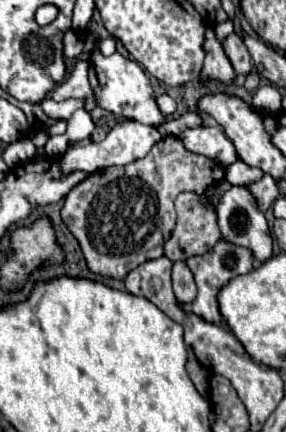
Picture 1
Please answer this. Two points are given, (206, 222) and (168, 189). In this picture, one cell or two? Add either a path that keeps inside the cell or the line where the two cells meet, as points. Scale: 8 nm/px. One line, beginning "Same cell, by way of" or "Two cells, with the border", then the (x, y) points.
Two cells, with the border (164, 255), (163, 245), (172, 235), (177, 220), (175, 211), (176, 198), (182, 192), (187, 191), (205, 195)

